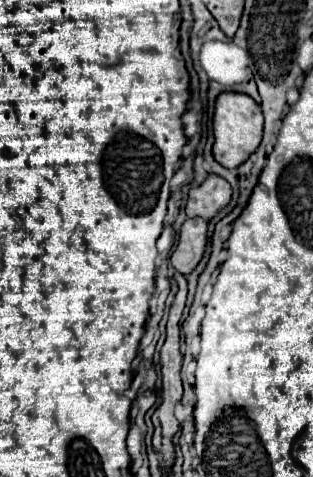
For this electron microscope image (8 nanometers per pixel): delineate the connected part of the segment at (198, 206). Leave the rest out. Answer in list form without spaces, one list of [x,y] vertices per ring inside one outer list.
[[[208,174],[200,186],[190,188],[188,202],[186,202],[186,214],[202,216],[210,220],[222,206],[228,204],[230,196],[232,196],[230,184],[222,176]]]

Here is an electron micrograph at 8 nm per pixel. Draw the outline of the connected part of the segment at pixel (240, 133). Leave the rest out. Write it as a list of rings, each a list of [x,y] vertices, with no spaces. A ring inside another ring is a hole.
[[[222,92],[216,98],[214,118],[212,118],[212,128],[214,128],[212,154],[214,154],[214,160],[226,168],[240,166],[258,148],[260,138],[262,138],[262,122],[264,122],[262,110],[248,94]]]

